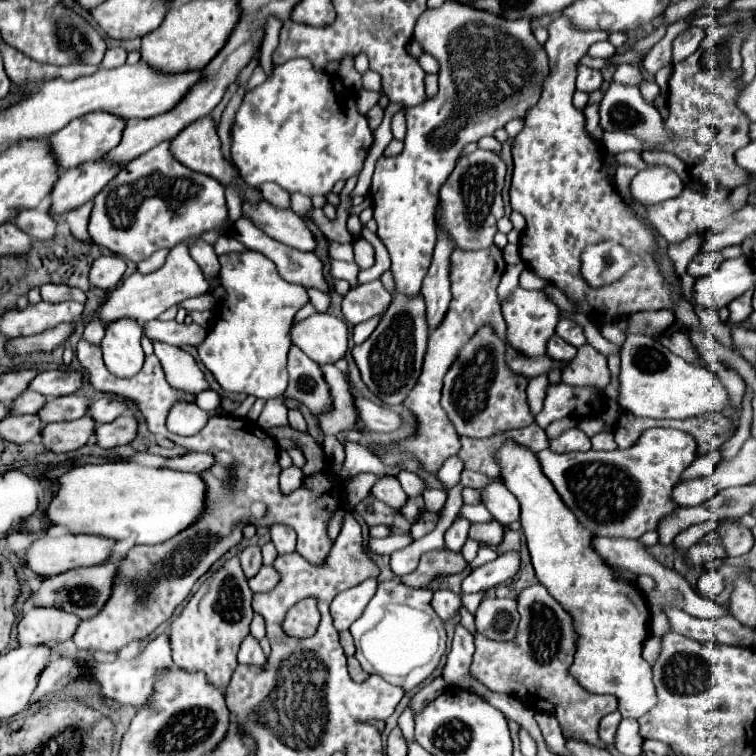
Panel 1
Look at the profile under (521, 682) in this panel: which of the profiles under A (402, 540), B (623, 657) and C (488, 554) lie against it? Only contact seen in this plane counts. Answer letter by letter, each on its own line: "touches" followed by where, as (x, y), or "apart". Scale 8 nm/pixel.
A: apart
B: touches (576, 648)
C: apart

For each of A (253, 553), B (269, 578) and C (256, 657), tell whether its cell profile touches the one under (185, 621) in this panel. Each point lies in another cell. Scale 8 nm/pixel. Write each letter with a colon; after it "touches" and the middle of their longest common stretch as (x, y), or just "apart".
A: touches (242, 568)
B: touches (249, 587)
C: touches (239, 647)

